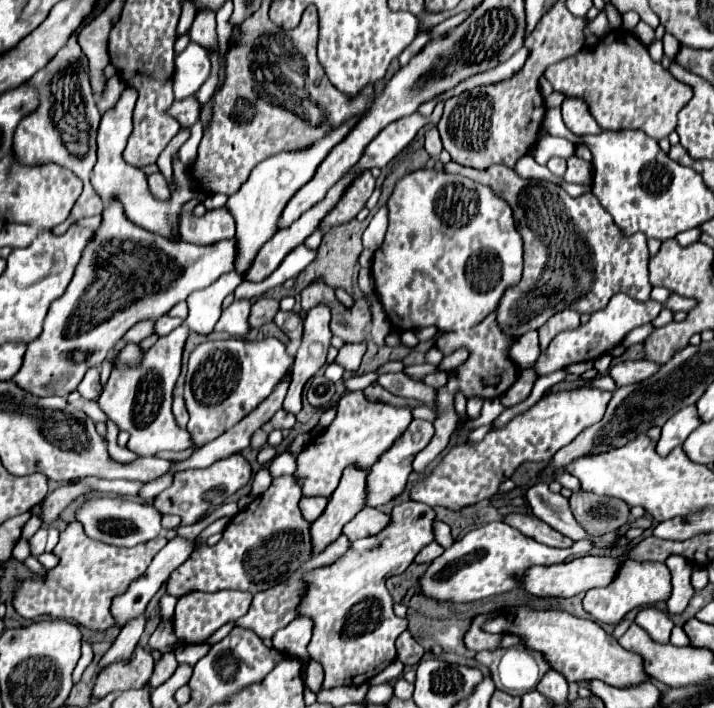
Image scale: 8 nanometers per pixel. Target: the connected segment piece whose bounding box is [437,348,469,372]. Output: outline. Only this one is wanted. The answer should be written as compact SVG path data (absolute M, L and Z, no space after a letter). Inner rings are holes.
M463 348L463 350L457 350L457 352L449 354L449 356L445 356L437 368L439 368L439 372L447 372L447 370L451 370L451 368L459 366L461 362L465 362L465 358L467 358L467 356L469 356L469 352L467 352L465 348Z

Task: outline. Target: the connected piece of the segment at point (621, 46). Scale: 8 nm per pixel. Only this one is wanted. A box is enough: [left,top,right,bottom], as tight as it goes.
[545,30,693,140]

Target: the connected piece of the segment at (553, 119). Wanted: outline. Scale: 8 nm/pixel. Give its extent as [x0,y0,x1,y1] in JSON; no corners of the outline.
[544,91,574,143]

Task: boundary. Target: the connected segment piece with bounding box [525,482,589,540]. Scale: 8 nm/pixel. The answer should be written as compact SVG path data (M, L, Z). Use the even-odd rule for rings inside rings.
M547 482L533 484L525 496L531 504L531 512L537 518L541 518L543 522L547 522L551 528L555 528L557 532L565 534L571 540L589 538L585 534L585 530L575 522L575 518L569 510L569 500L563 498L561 494L553 494L547 488Z

